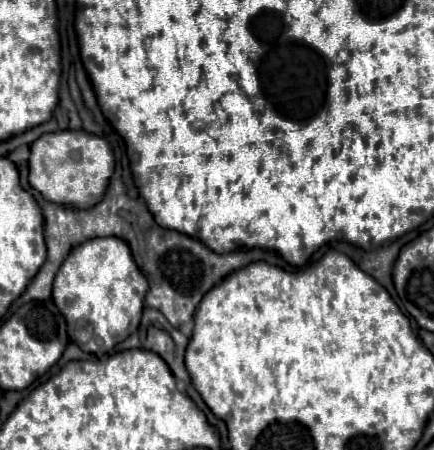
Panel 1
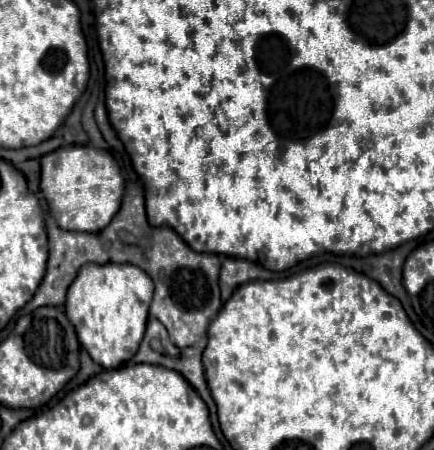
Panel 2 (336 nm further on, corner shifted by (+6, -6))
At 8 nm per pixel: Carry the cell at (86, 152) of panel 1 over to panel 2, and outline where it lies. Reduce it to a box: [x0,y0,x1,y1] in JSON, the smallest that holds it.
[41,145,125,233]

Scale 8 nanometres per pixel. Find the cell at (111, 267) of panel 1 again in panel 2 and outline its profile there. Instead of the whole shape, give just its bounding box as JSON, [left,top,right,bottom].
[65,263,153,369]

